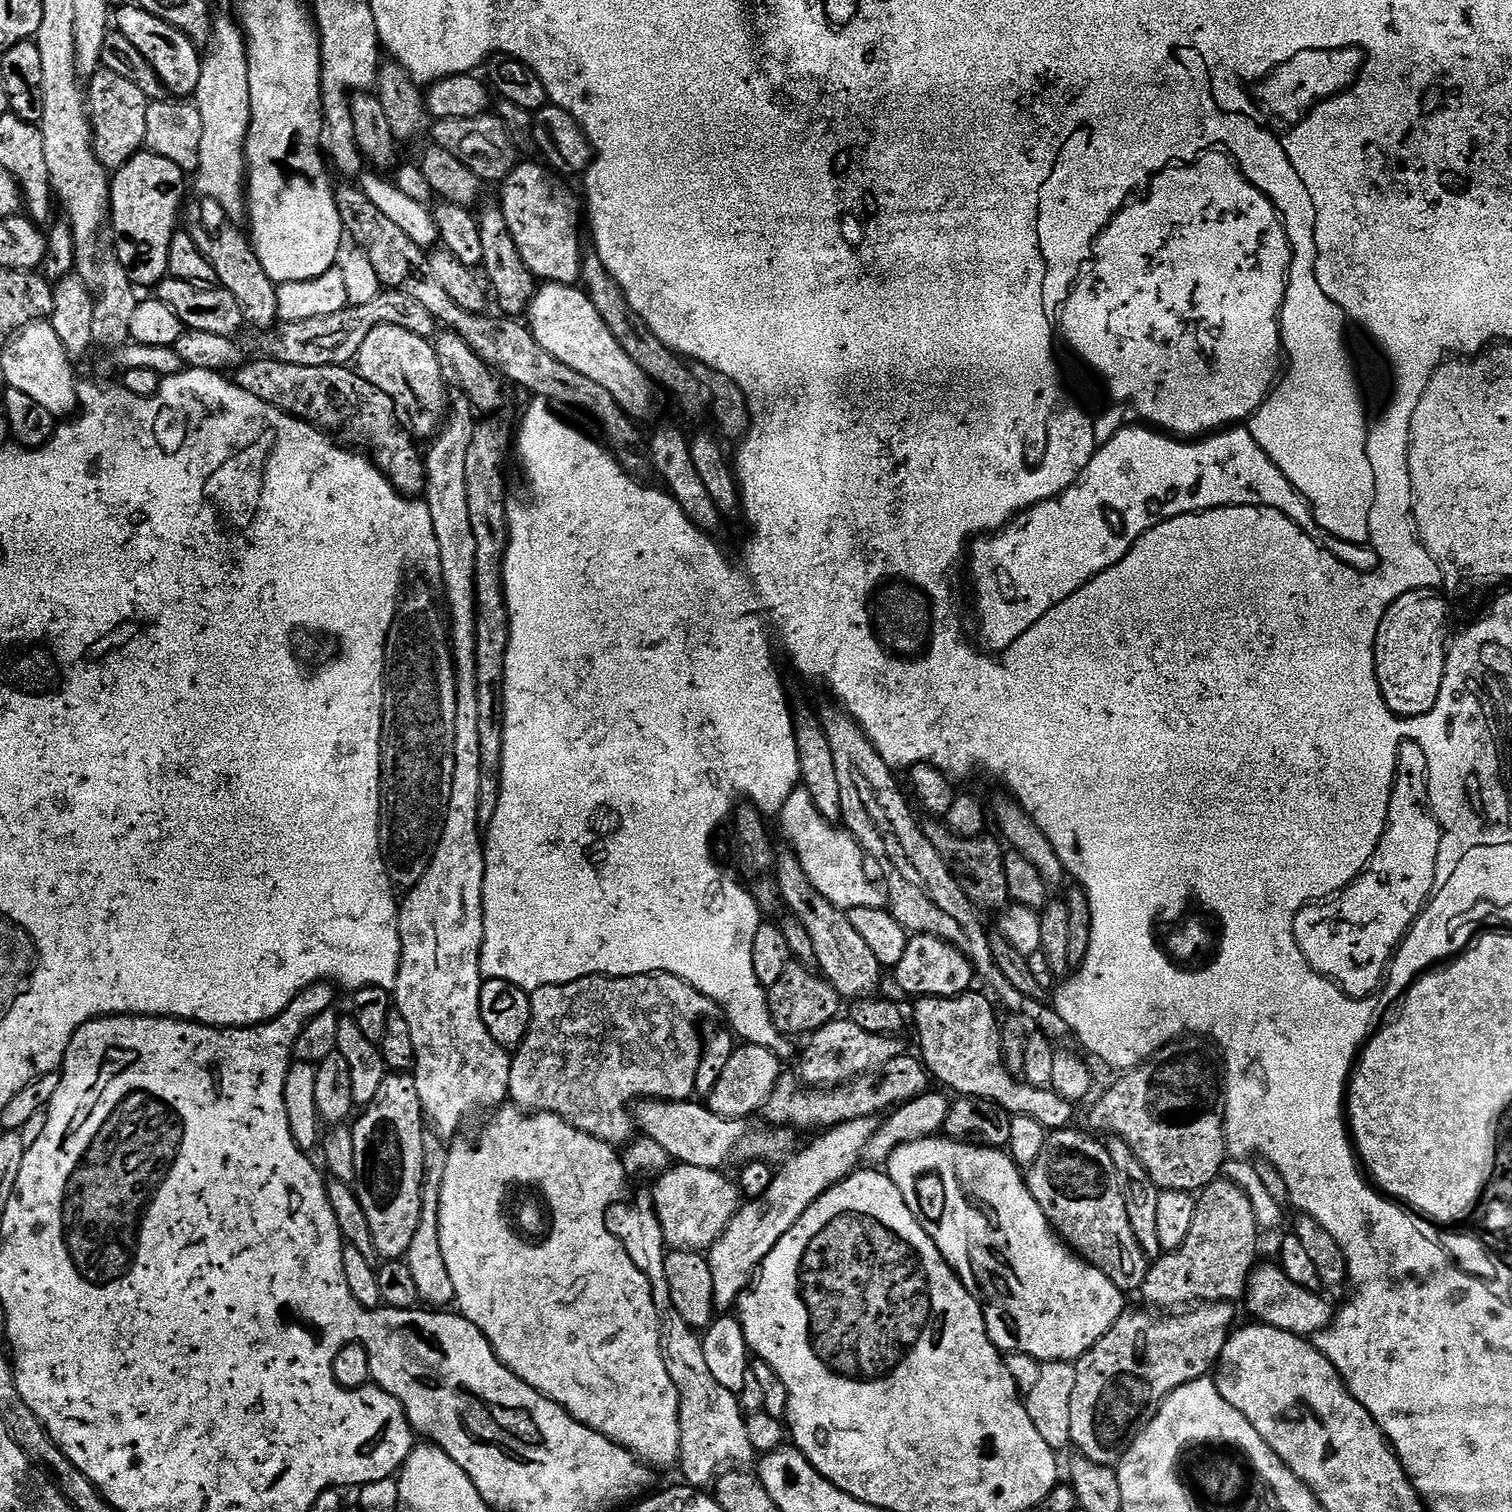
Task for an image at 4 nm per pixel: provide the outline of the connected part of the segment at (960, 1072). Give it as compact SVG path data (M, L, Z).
M969 990L961 996L922 996L915 1001L916 1009L910 1012L910 1020L916 1023L916 1040L920 1043L919 1059L933 1077L945 1084L945 1089L953 1088L960 1096L986 1098L1002 1106L1012 1117L1029 1116L1047 1130L1066 1128L1073 1123L1073 1101L1062 1098L1053 1088L1035 1088L1033 1084L1012 1076L1004 1065L1001 1038L1001 1021L996 1021L993 1001L987 995L979 996L976 990Z

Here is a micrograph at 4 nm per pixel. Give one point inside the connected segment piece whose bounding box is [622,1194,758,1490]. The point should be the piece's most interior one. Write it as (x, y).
(714, 1439)

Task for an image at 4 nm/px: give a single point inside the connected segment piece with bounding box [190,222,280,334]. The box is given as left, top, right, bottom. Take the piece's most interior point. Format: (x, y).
(239, 269)

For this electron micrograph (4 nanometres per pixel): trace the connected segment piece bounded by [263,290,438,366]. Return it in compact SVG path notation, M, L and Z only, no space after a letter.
M381 290L366 306L346 306L334 314L322 314L305 320L293 320L279 325L271 334L265 335L264 348L271 359L286 362L290 366L348 366L362 350L362 342L379 324L402 326L410 334L425 338L435 337L438 331L436 319L410 294Z

